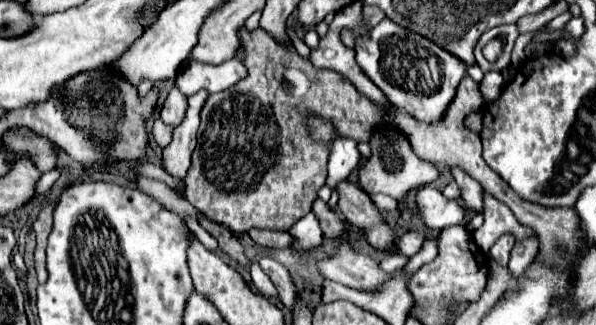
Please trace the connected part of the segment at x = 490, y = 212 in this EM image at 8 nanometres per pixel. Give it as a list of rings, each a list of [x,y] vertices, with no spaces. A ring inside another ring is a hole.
[[[485,194],[485,222],[481,228],[475,230],[473,240],[477,242],[477,246],[487,252],[495,240],[499,240],[503,234],[511,234],[515,240],[519,238],[535,238],[535,230],[531,230],[529,226],[523,226],[517,222],[517,218],[513,216],[513,212],[499,200],[495,200],[493,196]]]

